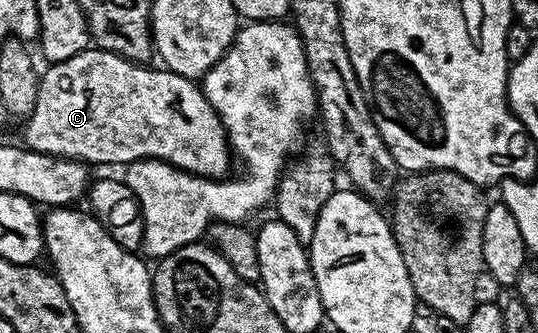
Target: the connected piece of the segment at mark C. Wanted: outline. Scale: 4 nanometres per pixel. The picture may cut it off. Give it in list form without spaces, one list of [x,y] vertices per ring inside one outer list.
[[[94,46],[87,47],[81,54],[73,54],[60,64],[52,64],[39,77],[39,89],[37,90],[37,106],[25,118],[27,124],[23,128],[22,143],[46,156],[59,156],[62,160],[78,160],[88,166],[94,164],[120,164],[126,166],[138,160],[163,160],[167,164],[172,164],[175,168],[180,168],[182,172],[192,172],[194,176],[206,176],[208,178],[219,178],[224,175],[227,163],[233,160],[232,153],[229,151],[227,143],[227,132],[223,128],[223,123],[218,114],[209,106],[205,98],[202,87],[196,81],[185,78],[176,72],[167,71],[166,67],[147,68],[146,63],[127,60],[124,56],[118,56],[112,52],[106,52],[104,48]]]

